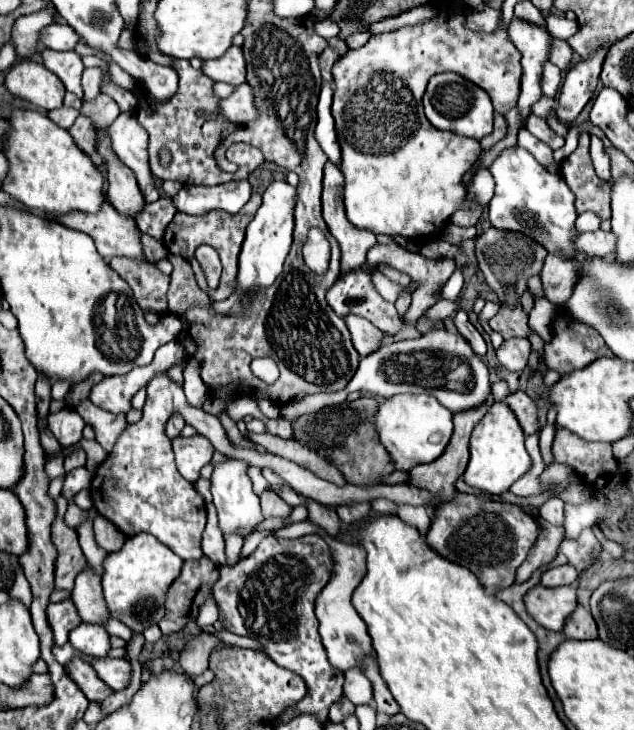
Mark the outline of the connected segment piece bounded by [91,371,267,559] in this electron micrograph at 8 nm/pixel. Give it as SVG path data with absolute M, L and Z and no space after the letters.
M167 371L157 373L149 385L147 385L147 401L143 407L143 417L141 421L127 425L127 429L123 431L123 437L119 437L119 445L115 445L115 453L109 453L107 459L99 465L97 473L95 473L95 483L91 489L93 495L93 503L95 509L99 511L99 515L107 517L109 521L113 521L117 525L117 529L121 529L127 537L137 535L137 533L151 533L155 535L161 543L165 543L167 547L171 547L181 559L199 559L203 557L201 551L201 533L205 529L205 501L203 497L193 489L193 483L185 481L181 477L181 473L175 467L175 459L173 459L173 451L171 451L171 443L165 435L163 425L167 423L167 417L171 417L171 413L175 413L175 409L179 409L179 413L185 415L185 421L189 425L193 425L197 429L197 433L205 435L207 439L211 439L213 447L219 449L223 455L231 455L231 457L239 457L249 461L249 465L259 465L265 467L267 463L267 455L261 455L259 451L251 451L251 449L235 449L231 447L219 419L215 415L205 413L203 409L195 409L191 405L187 405L185 395L183 395L183 387L177 385Z

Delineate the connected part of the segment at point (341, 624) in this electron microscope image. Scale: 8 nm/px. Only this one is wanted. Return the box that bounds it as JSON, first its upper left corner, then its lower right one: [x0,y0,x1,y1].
[272,520,373,671]

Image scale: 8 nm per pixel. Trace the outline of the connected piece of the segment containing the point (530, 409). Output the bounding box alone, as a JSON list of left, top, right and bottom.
[503,391,539,435]

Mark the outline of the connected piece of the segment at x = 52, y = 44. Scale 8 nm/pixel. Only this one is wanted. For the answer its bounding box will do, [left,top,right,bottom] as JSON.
[41,23,79,51]

